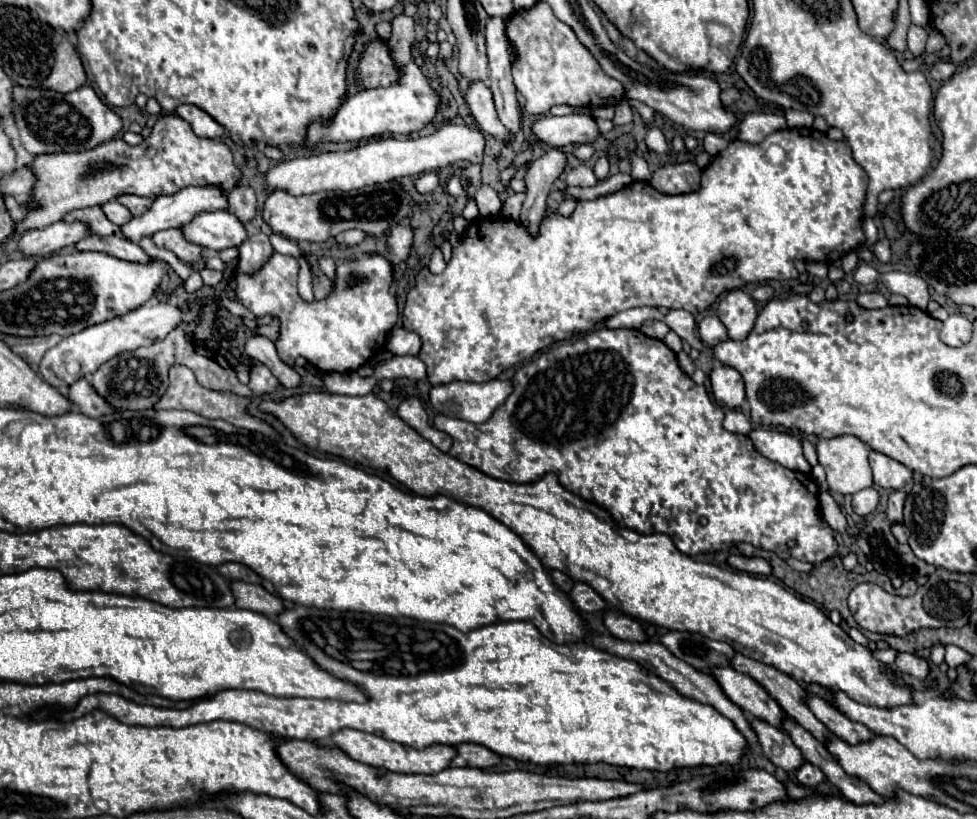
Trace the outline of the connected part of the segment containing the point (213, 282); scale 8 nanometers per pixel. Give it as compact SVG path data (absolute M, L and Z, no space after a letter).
M207 268L198 271L202 276L203 282L207 286L216 286L222 280L222 272L216 270L209 270Z

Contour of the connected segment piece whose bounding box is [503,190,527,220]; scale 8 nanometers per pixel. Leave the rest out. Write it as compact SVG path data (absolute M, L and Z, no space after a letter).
M523 190L523 192L517 192L517 194L511 194L511 196L505 200L503 214L505 214L507 218L517 220L517 218L519 218L519 210L521 210L521 204L523 204L525 196L527 196L527 192L525 192L525 190Z

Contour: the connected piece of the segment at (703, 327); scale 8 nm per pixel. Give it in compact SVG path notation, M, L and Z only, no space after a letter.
M707 316L707 318L703 318L703 320L699 322L699 326L697 326L697 332L699 332L701 340L703 340L705 344L709 344L709 346L715 346L717 342L723 342L723 340L729 338L725 324L723 324L717 316Z

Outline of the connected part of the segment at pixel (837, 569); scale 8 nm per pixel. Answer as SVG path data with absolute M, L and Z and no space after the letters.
M741 542L741 544L735 544L735 548L737 548L741 554L763 556L765 560L771 562L771 566L773 566L773 576L775 576L777 580L785 582L785 586L789 586L789 588L795 590L797 594L801 594L801 596L805 596L805 598L811 598L813 602L817 602L819 606L823 606L827 612L829 612L829 610L837 610L837 612L841 614L841 618L843 618L849 626L855 626L855 620L853 620L853 616L851 616L851 612L849 612L849 608L847 608L847 596L849 596L849 592L851 592L857 584L867 582L869 576L867 576L867 574L861 576L861 574L855 574L855 572L845 570L841 556L833 556L833 558L829 558L829 560L817 564L811 572L797 572L797 570L793 570L791 566L787 566L787 562L781 560L775 552L765 552L765 550L761 550L761 548L753 548L751 544L743 544L743 542Z

